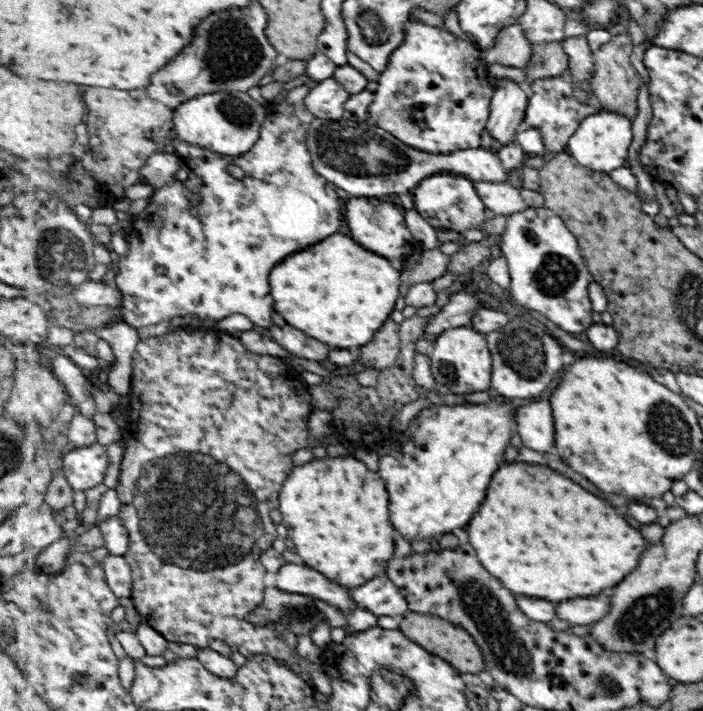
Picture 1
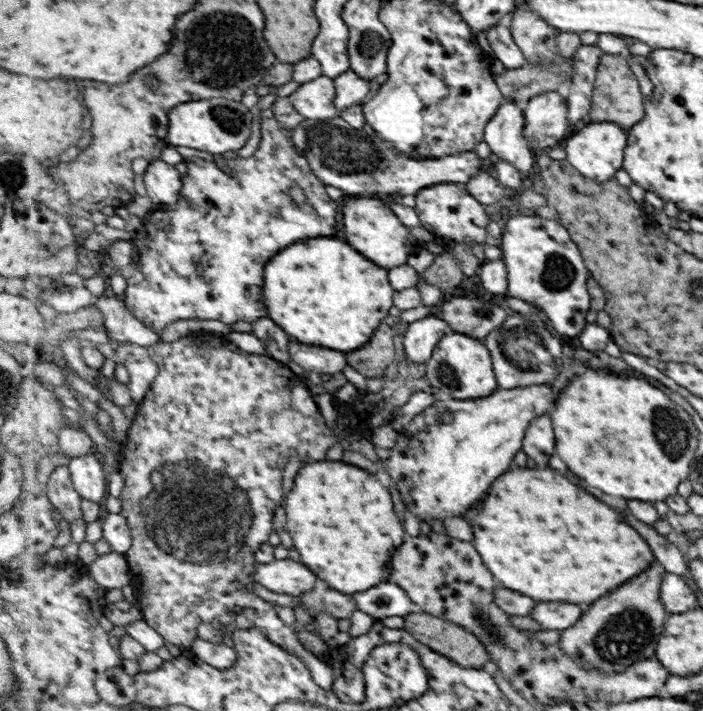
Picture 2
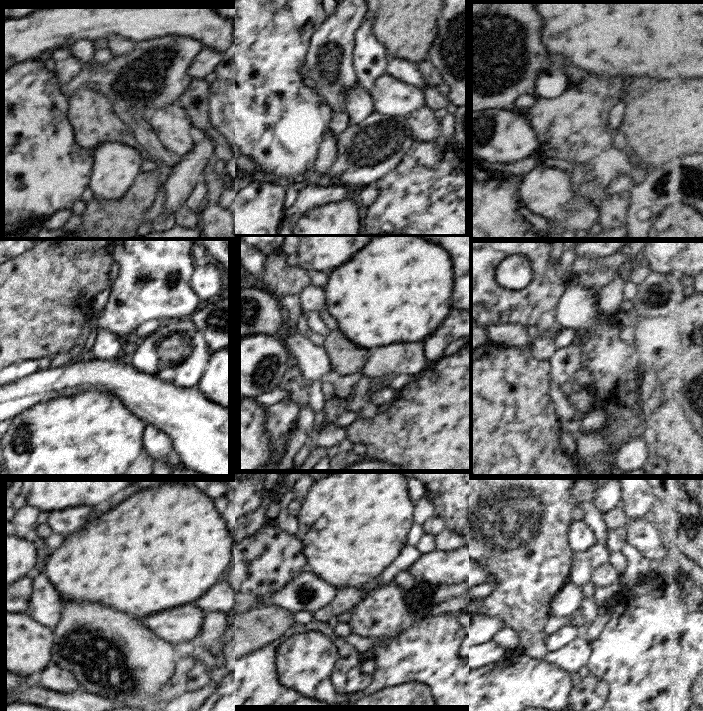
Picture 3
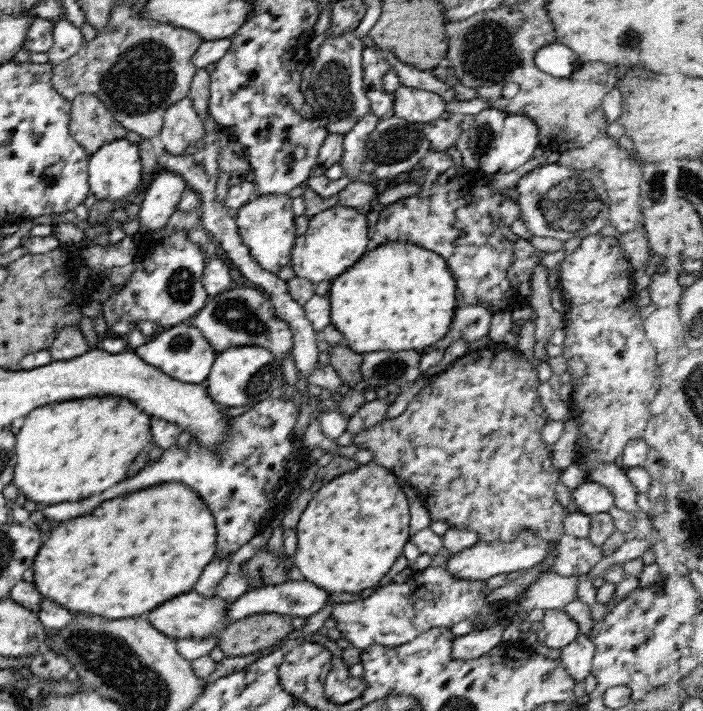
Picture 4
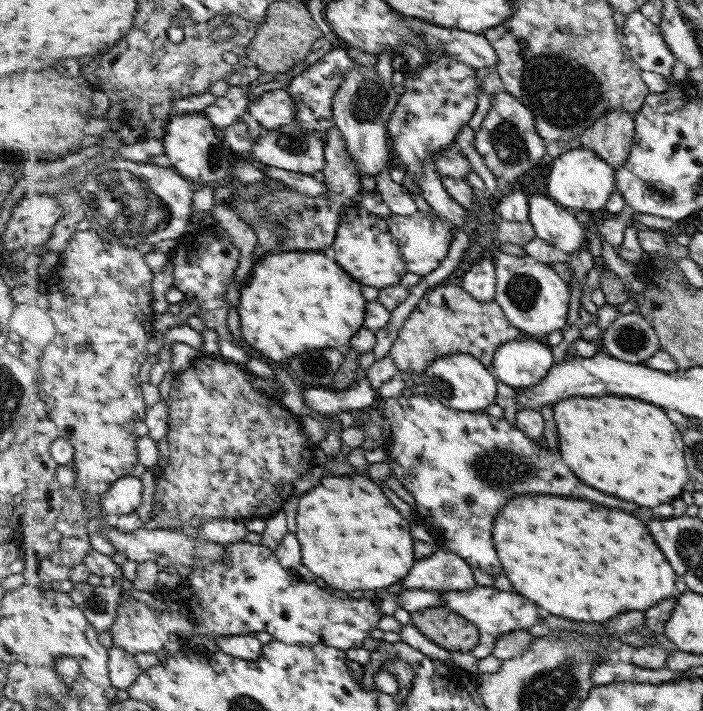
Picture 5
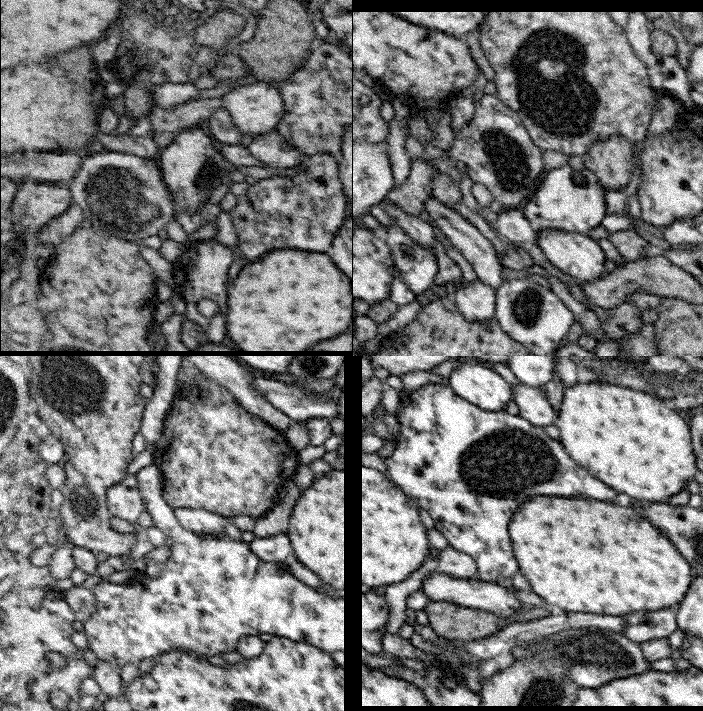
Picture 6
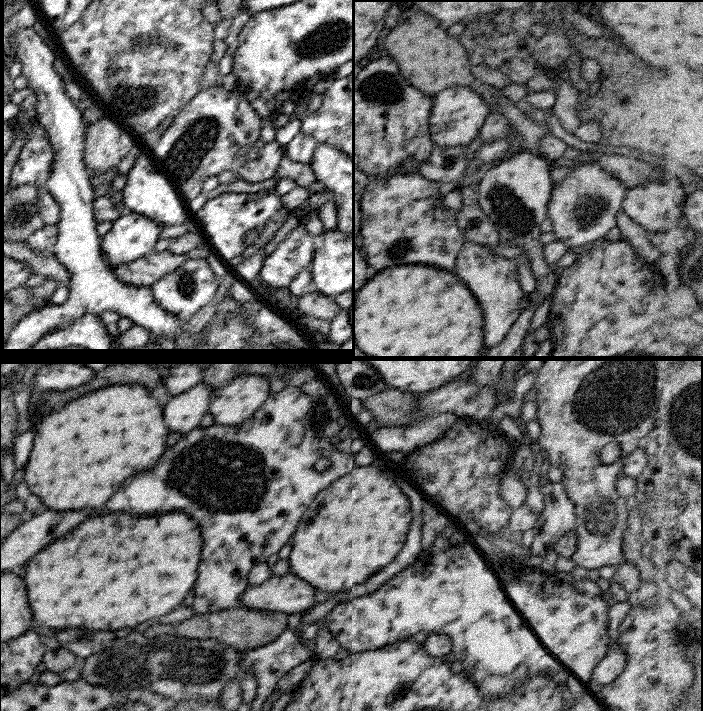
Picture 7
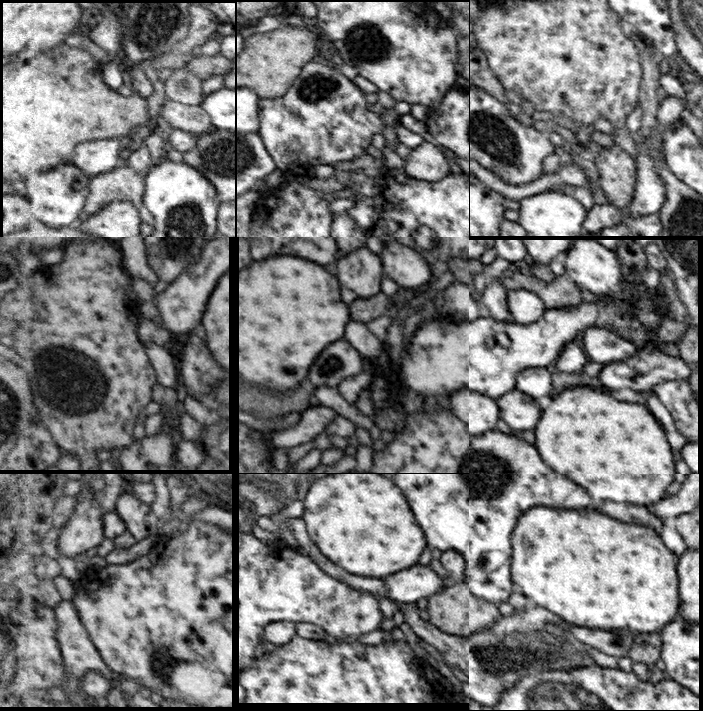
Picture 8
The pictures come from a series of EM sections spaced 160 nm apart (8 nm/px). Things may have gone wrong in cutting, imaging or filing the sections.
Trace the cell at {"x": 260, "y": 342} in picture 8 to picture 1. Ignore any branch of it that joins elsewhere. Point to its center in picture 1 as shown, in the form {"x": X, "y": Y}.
{"x": 345, "y": 295}

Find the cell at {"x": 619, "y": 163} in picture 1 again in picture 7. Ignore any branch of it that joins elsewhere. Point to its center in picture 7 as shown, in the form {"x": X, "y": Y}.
{"x": 157, "y": 185}

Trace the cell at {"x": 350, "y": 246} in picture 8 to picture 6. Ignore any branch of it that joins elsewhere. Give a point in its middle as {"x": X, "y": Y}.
{"x": 369, "y": 178}

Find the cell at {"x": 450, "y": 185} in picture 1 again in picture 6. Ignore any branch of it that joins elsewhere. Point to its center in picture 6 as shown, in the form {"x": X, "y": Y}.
{"x": 419, "y": 267}

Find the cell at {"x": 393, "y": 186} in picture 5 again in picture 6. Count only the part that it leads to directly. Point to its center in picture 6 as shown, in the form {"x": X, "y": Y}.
{"x": 417, "y": 228}

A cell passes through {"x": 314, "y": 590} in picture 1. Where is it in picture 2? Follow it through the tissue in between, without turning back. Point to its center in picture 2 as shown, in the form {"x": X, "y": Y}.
{"x": 284, "y": 577}

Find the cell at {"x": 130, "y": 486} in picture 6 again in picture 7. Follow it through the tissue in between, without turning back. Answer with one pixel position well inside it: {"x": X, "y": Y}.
{"x": 557, "y": 516}

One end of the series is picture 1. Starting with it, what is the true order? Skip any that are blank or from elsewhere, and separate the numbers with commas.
1, 2, 3, 4, 5, 6, 7, 8

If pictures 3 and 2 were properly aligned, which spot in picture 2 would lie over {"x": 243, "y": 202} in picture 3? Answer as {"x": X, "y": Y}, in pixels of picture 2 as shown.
{"x": 455, "y": 206}

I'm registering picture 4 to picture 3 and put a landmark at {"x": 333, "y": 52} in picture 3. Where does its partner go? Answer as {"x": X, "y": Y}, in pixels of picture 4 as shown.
{"x": 337, "y": 56}

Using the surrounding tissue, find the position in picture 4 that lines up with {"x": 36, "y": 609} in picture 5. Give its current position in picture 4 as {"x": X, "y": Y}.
{"x": 666, "y": 609}

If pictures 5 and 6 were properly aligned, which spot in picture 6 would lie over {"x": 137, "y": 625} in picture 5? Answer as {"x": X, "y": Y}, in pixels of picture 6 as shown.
{"x": 129, "y": 625}

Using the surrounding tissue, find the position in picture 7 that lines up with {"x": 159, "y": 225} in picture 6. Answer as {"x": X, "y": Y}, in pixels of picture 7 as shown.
{"x": 542, "y": 235}

